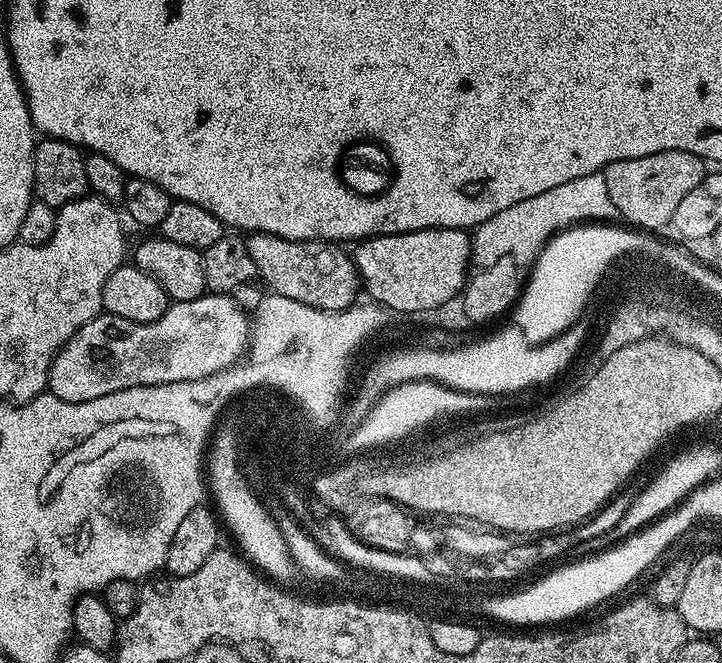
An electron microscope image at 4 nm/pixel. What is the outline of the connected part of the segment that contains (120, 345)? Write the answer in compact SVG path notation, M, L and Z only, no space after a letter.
M205 294L194 298L193 300L178 300L169 303L168 308L162 314L162 318L158 318L149 324L139 324L138 322L130 322L126 318L118 318L117 316L109 316L101 314L93 318L90 322L86 322L86 326L82 326L69 340L66 341L64 347L54 358L52 369L48 375L48 388L51 395L62 398L71 404L78 402L90 402L94 398L102 398L106 394L114 394L118 390L126 390L134 386L154 386L155 384L173 384L174 382L182 382L183 380L199 380L203 381L207 376L212 376L215 372L227 372L241 359L240 355L247 353L250 348L250 316L245 309L236 303L235 299L228 294Z

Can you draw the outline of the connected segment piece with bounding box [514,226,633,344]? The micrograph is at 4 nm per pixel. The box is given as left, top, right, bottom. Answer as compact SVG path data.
M573 226L568 229L572 236L560 232L540 251L531 269L532 277L529 280L527 277L522 295L515 305L515 309L520 311L520 319L514 324L522 330L530 344L546 343L566 331L568 320L583 304L593 280L608 264L609 258L622 250L624 245L632 243L633 237L627 236L625 227L612 227L616 226Z

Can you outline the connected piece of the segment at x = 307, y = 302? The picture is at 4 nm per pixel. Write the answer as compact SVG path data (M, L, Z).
M265 232L251 233L247 241L257 277L275 295L294 298L294 302L302 302L302 306L314 306L318 310L331 312L341 312L357 303L356 295L361 295L362 281L355 259L349 253L347 256L340 249L343 247L339 243L327 240L287 240Z

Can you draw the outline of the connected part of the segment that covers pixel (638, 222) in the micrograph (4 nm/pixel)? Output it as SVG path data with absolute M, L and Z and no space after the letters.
M664 148L658 154L646 154L642 158L626 158L604 168L606 194L614 202L617 213L629 220L629 225L640 230L656 230L671 225L674 210L698 186L706 175L706 161L686 150Z

